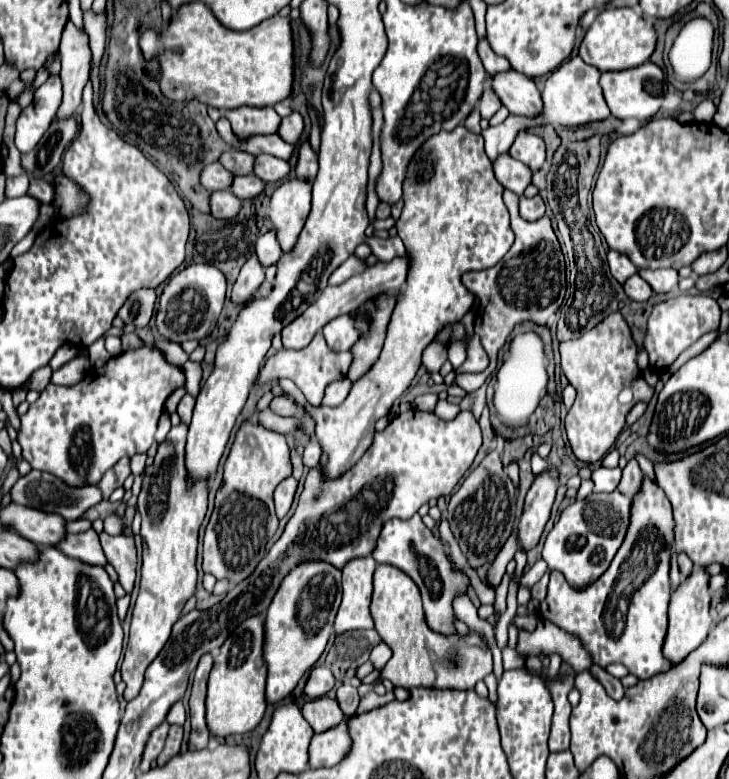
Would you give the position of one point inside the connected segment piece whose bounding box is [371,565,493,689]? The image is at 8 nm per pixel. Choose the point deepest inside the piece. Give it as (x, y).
(421, 658)

